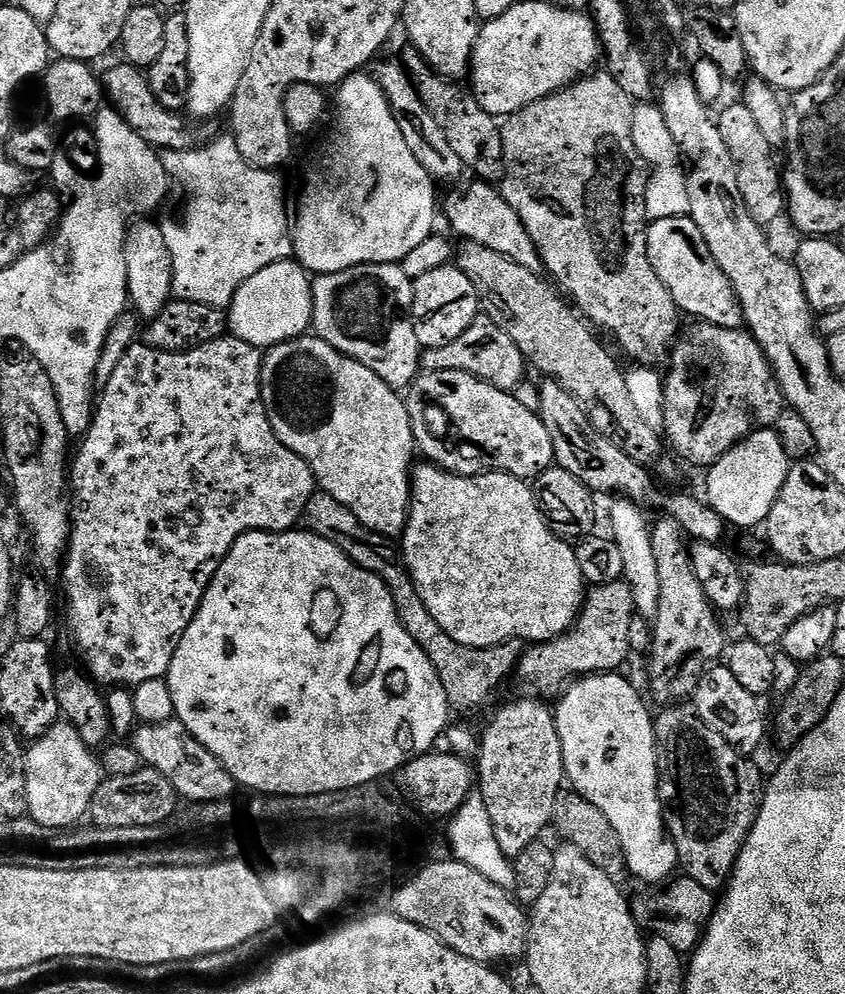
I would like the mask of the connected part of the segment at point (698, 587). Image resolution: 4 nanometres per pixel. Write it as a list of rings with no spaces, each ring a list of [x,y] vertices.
[[[660,518],[660,521],[655,522],[652,528],[652,545],[654,546],[654,558],[658,561],[658,582],[660,583],[660,605],[658,606],[658,614],[654,618],[654,627],[652,630],[652,648],[650,651],[650,658],[652,661],[648,664],[648,672],[652,675],[652,696],[657,700],[658,703],[664,704],[660,706],[676,706],[687,698],[695,697],[696,687],[698,682],[703,676],[708,672],[709,668],[713,667],[717,663],[716,660],[725,655],[726,643],[724,644],[724,628],[720,625],[721,617],[718,615],[715,608],[706,598],[706,590],[702,590],[702,582],[698,582],[698,578],[694,574],[692,569],[692,553],[690,551],[689,541],[686,539],[686,533],[683,528],[681,528],[680,523],[671,518]]]

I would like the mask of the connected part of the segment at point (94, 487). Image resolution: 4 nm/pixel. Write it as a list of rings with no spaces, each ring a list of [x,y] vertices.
[[[226,334],[220,340],[214,342],[206,342],[202,346],[192,348],[188,352],[163,352],[157,348],[152,348],[149,344],[137,342],[130,346],[130,350],[126,350],[126,354],[122,354],[122,362],[118,362],[117,369],[110,376],[108,381],[103,385],[104,393],[99,393],[98,403],[94,408],[92,425],[89,426],[86,435],[79,441],[80,453],[75,453],[74,459],[70,464],[70,515],[72,518],[71,536],[68,540],[67,555],[63,560],[62,579],[64,578],[64,596],[68,599],[68,624],[72,627],[72,632],[76,635],[76,648],[80,651],[80,660],[85,664],[87,675],[91,677],[97,685],[103,686],[123,686],[129,690],[135,690],[142,682],[150,682],[151,680],[163,680],[170,670],[170,662],[174,658],[174,654],[178,650],[178,642],[182,638],[184,631],[190,626],[190,622],[196,616],[197,610],[204,597],[204,591],[208,589],[208,583],[214,578],[214,574],[218,570],[218,566],[226,558],[226,554],[234,546],[234,542],[239,536],[246,535],[247,532],[275,532],[277,534],[295,529],[301,523],[306,506],[310,502],[313,492],[317,491],[318,485],[316,476],[310,470],[310,466],[298,454],[294,454],[294,450],[290,450],[280,441],[274,434],[274,430],[270,426],[270,418],[268,411],[264,405],[262,398],[262,390],[260,389],[260,375],[262,374],[262,366],[264,365],[264,357],[261,349],[256,348],[250,342],[242,342],[234,335]]]

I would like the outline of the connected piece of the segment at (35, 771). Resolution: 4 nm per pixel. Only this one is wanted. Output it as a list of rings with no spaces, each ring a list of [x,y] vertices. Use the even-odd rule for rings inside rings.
[[[57,722],[41,740],[35,741],[27,749],[24,769],[28,779],[28,815],[44,828],[70,828],[79,825],[89,815],[92,799],[102,783],[102,764],[94,757],[72,723]]]

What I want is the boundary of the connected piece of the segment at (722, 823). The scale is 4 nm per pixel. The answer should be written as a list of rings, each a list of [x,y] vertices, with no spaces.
[[[676,706],[661,712],[664,713],[657,715],[654,720],[656,765],[660,771],[660,803],[664,806],[668,835],[676,843],[678,864],[683,875],[694,878],[694,882],[706,886],[706,890],[720,894],[732,878],[738,854],[765,803],[766,779],[752,758],[714,731],[696,712],[695,707]]]

